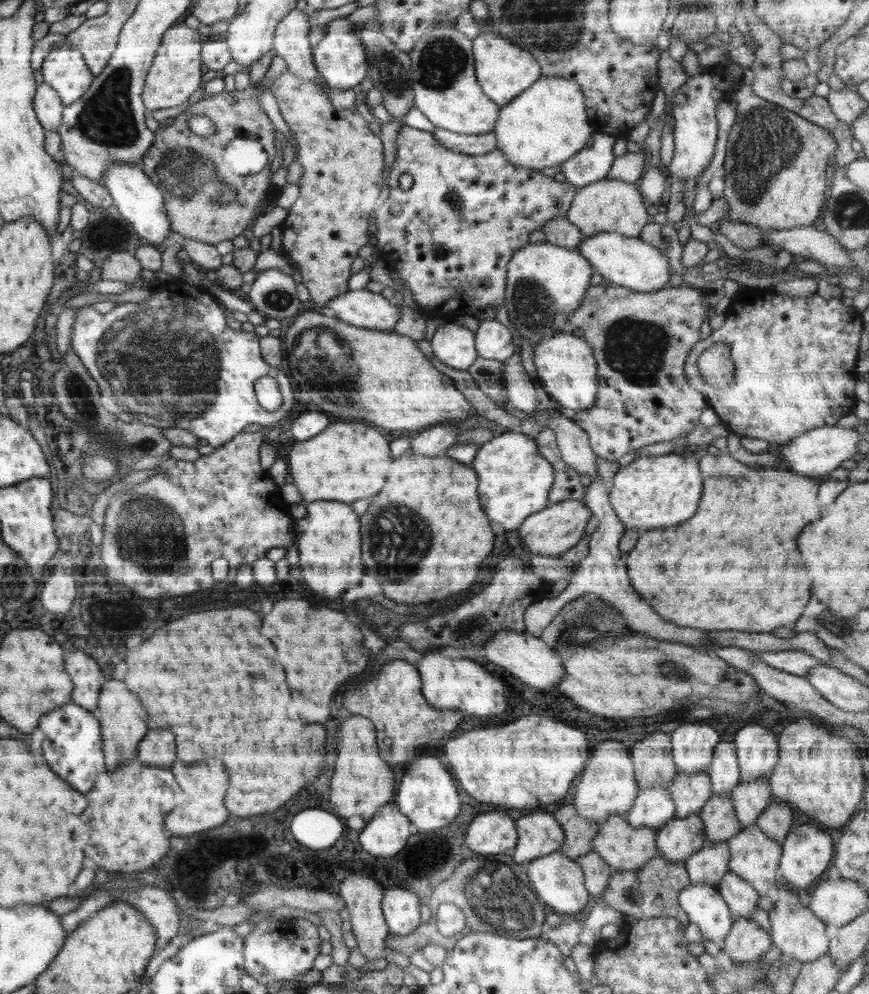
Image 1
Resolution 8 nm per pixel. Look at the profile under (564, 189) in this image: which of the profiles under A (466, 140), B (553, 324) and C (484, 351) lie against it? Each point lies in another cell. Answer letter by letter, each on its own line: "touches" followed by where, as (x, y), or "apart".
A: touches (459, 151)
B: touches (506, 270)
C: touches (486, 319)

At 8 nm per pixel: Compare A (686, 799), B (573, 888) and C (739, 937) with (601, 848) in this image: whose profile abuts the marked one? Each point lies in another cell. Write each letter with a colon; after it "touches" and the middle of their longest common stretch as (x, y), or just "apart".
A: apart
B: apart
C: apart

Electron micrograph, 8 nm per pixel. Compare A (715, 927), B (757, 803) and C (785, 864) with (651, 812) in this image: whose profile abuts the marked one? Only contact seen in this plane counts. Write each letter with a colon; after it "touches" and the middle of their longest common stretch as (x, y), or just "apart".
A: apart
B: apart
C: apart

